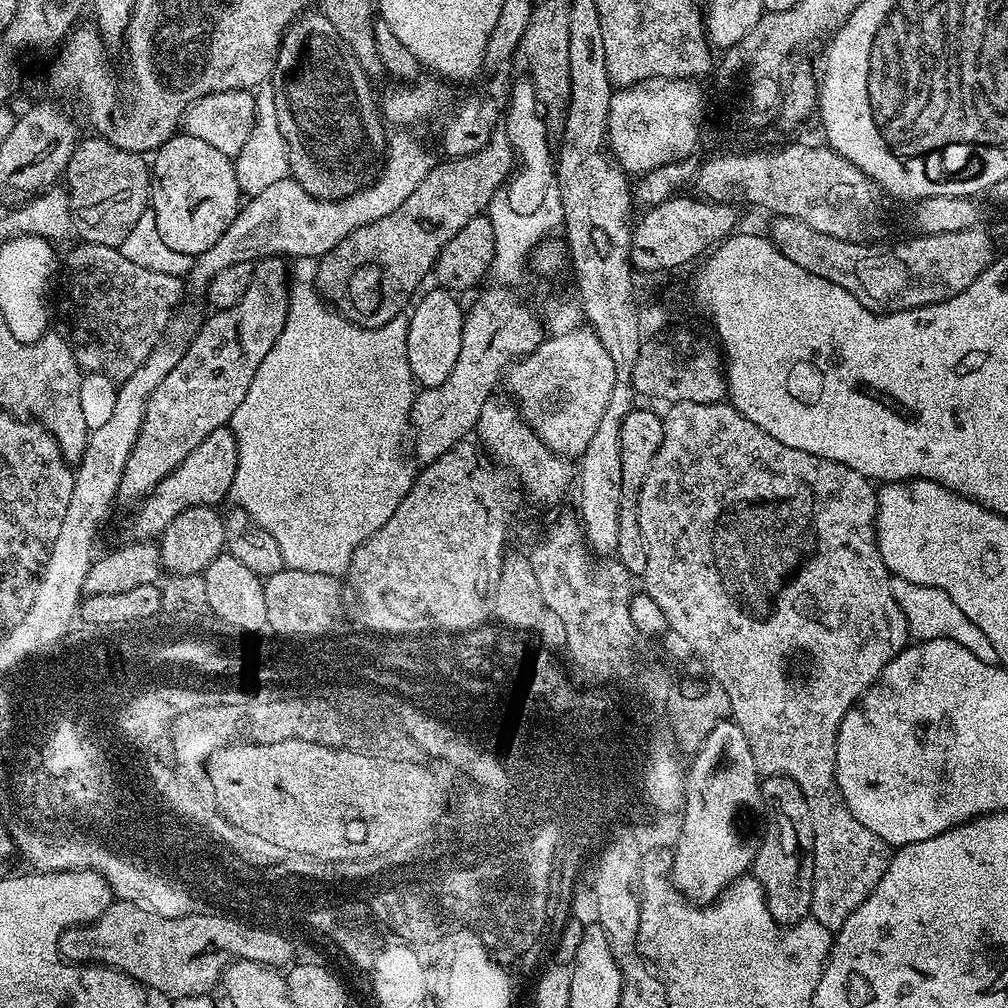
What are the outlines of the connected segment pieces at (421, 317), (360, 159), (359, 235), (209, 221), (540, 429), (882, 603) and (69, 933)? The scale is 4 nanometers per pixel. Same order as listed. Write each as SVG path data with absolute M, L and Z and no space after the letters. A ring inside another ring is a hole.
M439 286L433 287L433 292L428 292L420 301L415 301L414 307L408 316L408 354L410 370L412 371L415 383L421 389L442 386L446 378L454 370L454 362L458 362L458 350L462 346L462 326L466 315L465 309L460 309L460 304L455 300L457 297L451 291L445 290Z
M305 11L289 25L278 50L274 83L279 92L278 126L289 150L290 176L293 180L320 200L341 200L371 184L381 171L388 150L389 133L384 132L386 121L377 97L375 100L368 89L370 78L352 57L352 51L344 45L343 38L338 30L334 30L330 18L323 11Z
M500 126L496 127L492 140L482 151L436 162L426 174L426 178L415 187L414 194L410 195L398 210L354 230L328 253L319 257L316 265L317 291L337 312L364 328L376 328L390 322L409 307L413 299L412 291L427 276L429 279L430 273L435 269L436 260L440 257L440 250L446 246L446 242L450 242L450 238L454 238L454 234L458 234L458 230L462 230L462 226L466 226L470 218L487 213L489 204L497 199L499 192L496 191L499 190L500 183L502 188L513 170L514 151L505 129Z
M187 134L171 136L156 149L154 159L150 164L150 211L156 215L158 234L170 250L195 258L218 242L241 210L235 163L222 150L214 150L210 142Z
M573 326L566 332L549 335L549 340L547 337L529 356L523 357L506 376L506 384L508 380L508 388L512 391L512 393L510 393L511 399L514 401L516 407L519 408L524 421L536 431L540 441L543 442L550 451L556 453L557 456L563 456L565 458L579 458L584 455L586 446L590 446L590 438L594 438L594 430L598 430L598 422L602 422L602 413L606 411L606 402L610 402L610 390L614 390L614 386L616 385L614 362L611 361L610 354L607 353L605 346L599 341L598 334L596 331L593 331L591 327L580 327L581 326Z
M678 402L672 404L669 409L669 412L665 411L662 416L664 421L662 446L646 474L646 482L642 482L640 495L634 501L648 555L646 570L642 577L643 591L650 598L654 598L654 602L658 604L658 610L662 610L666 618L668 627L682 633L682 637L687 639L698 658L707 661L715 677L719 681L724 681L724 688L727 688L727 692L732 692L730 716L742 730L751 763L764 760L763 775L765 777L785 775L789 780L795 780L796 785L804 793L807 807L810 809L812 833L812 911L810 916L811 919L830 930L839 930L846 922L846 918L850 918L850 914L854 914L854 910L858 910L862 902L866 902L874 886L878 886L882 874L888 869L890 848L883 840L855 820L843 803L834 799L832 791L838 726L844 715L858 703L860 697L882 674L884 667L910 644L904 608L896 601L896 596L892 593L891 582L893 581L890 579L887 566L882 562L880 552L876 549L877 489L873 481L850 470L850 466L815 456L806 450L794 450L794 446L786 446L778 442L778 438L770 438L770 434L766 434L764 428L759 428L754 422L750 422L750 418L742 415L737 408L732 407L731 403ZM799 652L812 659L813 672L809 674L808 680L794 685L793 688L788 688L788 672L784 669L784 660L798 655Z
M117 899L109 904L108 909L97 920L90 924L68 928L60 935L59 949L61 957L68 962L99 962L101 965L114 968L133 976L141 984L163 992L169 998L208 994L212 987L219 985L222 980L222 963L220 952L229 952L232 958L253 960L255 964L268 964L268 948L270 942L265 938L264 931L243 931L235 926L235 919L228 918L225 924L220 924L216 916L162 917L145 910L131 900Z

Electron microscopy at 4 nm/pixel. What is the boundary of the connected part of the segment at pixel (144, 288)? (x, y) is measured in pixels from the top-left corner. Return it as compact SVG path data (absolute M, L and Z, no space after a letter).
M83 242L77 243L77 245L77 248L68 256L68 304L72 307L72 336L70 335L70 340L74 345L76 362L85 373L103 372L111 380L121 382L130 378L138 366L142 366L142 362L146 360L163 331L166 330L173 312L181 305L182 297L180 295L185 295L186 288L182 283L181 277L171 276L170 274L158 274L158 270L146 270L146 266L138 266L134 262L130 262L130 258L126 258L120 248L98 246L97 244L86 244Z

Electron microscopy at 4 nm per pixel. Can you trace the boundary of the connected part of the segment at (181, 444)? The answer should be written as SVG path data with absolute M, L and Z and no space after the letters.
M279 255L255 262L246 294L234 306L213 311L203 321L177 365L150 394L144 420L122 474L119 495L139 501L154 491L182 463L194 446L231 421L258 366L286 324L289 265Z

